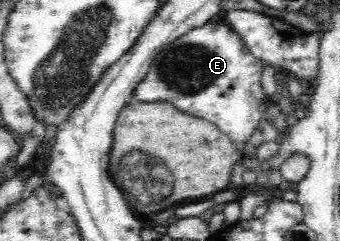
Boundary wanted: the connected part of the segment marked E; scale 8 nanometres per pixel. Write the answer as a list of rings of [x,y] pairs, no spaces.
[[[209,21],[199,28],[193,28],[193,31],[187,32],[172,43],[167,43],[155,56],[145,78],[136,84],[131,99],[149,104],[164,102],[179,108],[189,116],[203,118],[214,126],[219,126],[237,148],[242,149],[243,143],[251,138],[259,122],[266,119],[268,96],[263,93],[261,83],[265,66],[264,62],[251,55],[244,46],[241,36],[238,36],[228,24],[215,24]]]

